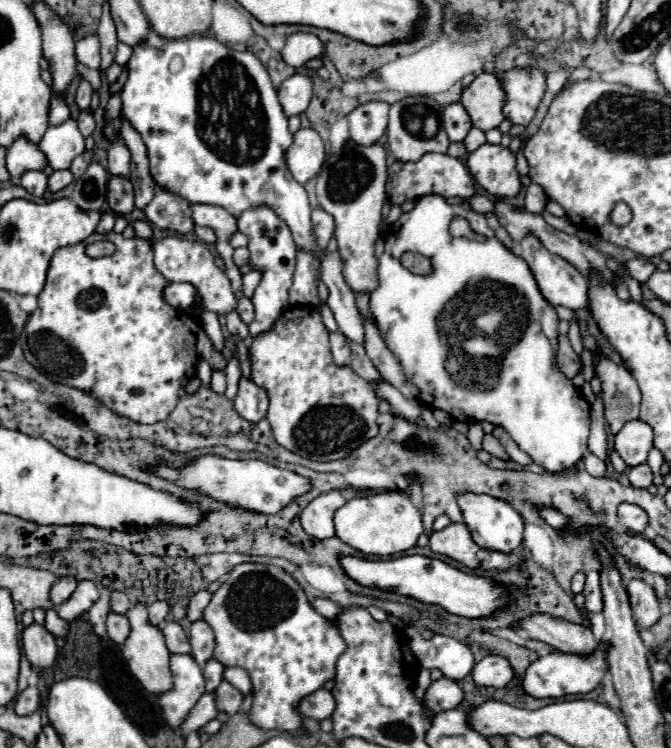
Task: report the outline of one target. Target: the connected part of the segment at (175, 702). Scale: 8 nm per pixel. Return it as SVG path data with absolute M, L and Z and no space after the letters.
M172 654L170 668L174 676L174 688L164 692L158 702L166 722L172 728L178 728L198 698L204 694L204 676L202 668L190 654Z

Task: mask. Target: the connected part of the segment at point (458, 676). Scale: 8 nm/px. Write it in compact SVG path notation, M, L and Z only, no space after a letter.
M408 626L404 636L422 668L438 668L446 678L452 680L462 680L466 674L470 674L474 656L470 648L460 640L442 634L434 634L430 640L424 640L416 626Z

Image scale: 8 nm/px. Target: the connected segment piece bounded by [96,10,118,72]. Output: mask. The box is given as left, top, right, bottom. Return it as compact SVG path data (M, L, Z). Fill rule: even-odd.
M104 10L104 14L102 14L102 26L98 26L96 36L100 38L100 46L102 46L102 64L100 64L100 72L106 72L108 66L114 62L116 44L118 44L116 30L114 30L114 24L112 24L112 20L110 20L108 10Z

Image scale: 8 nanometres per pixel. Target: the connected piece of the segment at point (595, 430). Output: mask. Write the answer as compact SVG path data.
M600 394L596 396L596 402L592 404L590 412L590 438L588 438L588 450L596 454L600 460L608 458L608 440L606 440L606 420L604 420L604 408Z

